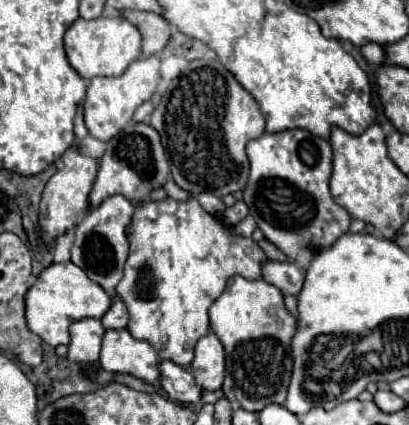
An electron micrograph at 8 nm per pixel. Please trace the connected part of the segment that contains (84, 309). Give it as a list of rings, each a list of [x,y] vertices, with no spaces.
[[[73,262],[51,264],[39,274],[35,286],[31,286],[27,292],[27,324],[31,332],[35,332],[43,342],[51,346],[69,344],[69,326],[73,322],[83,318],[103,318],[111,304],[113,300],[109,298],[109,294],[99,284],[89,280],[87,274],[79,270],[79,266],[75,266]]]

